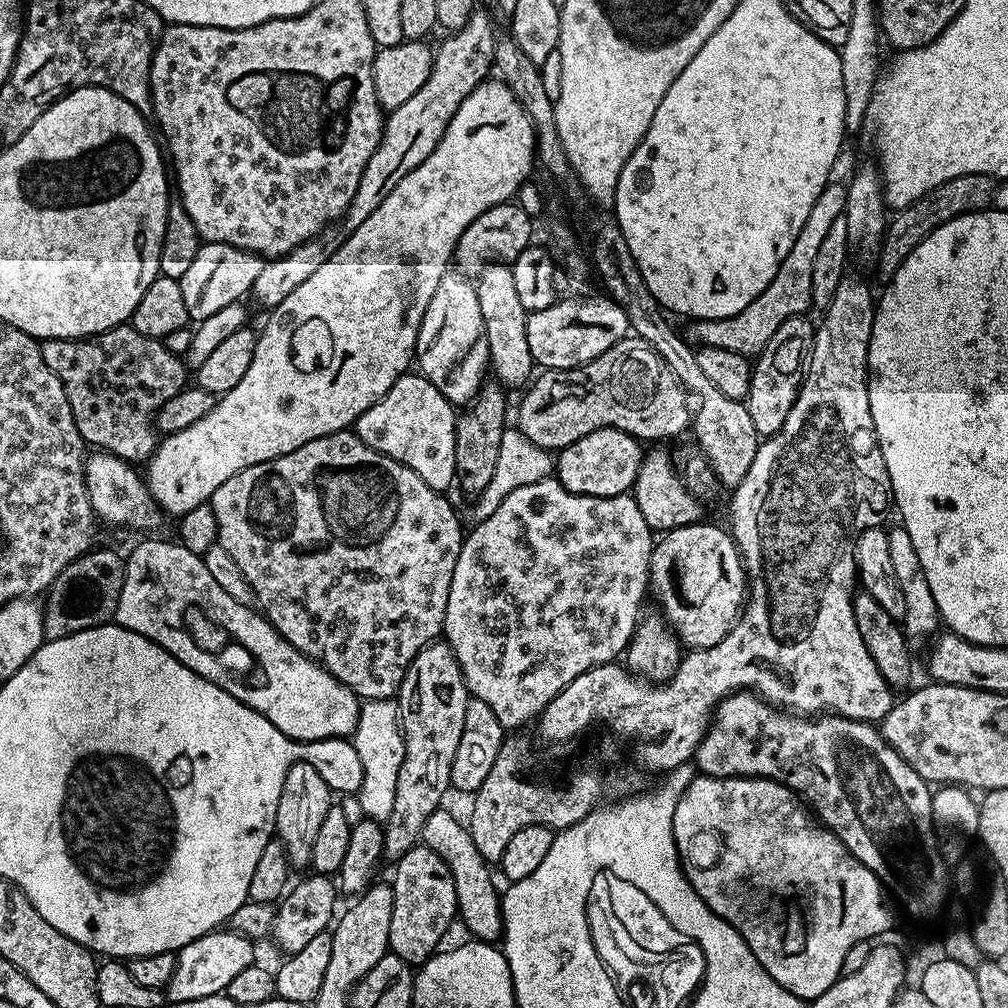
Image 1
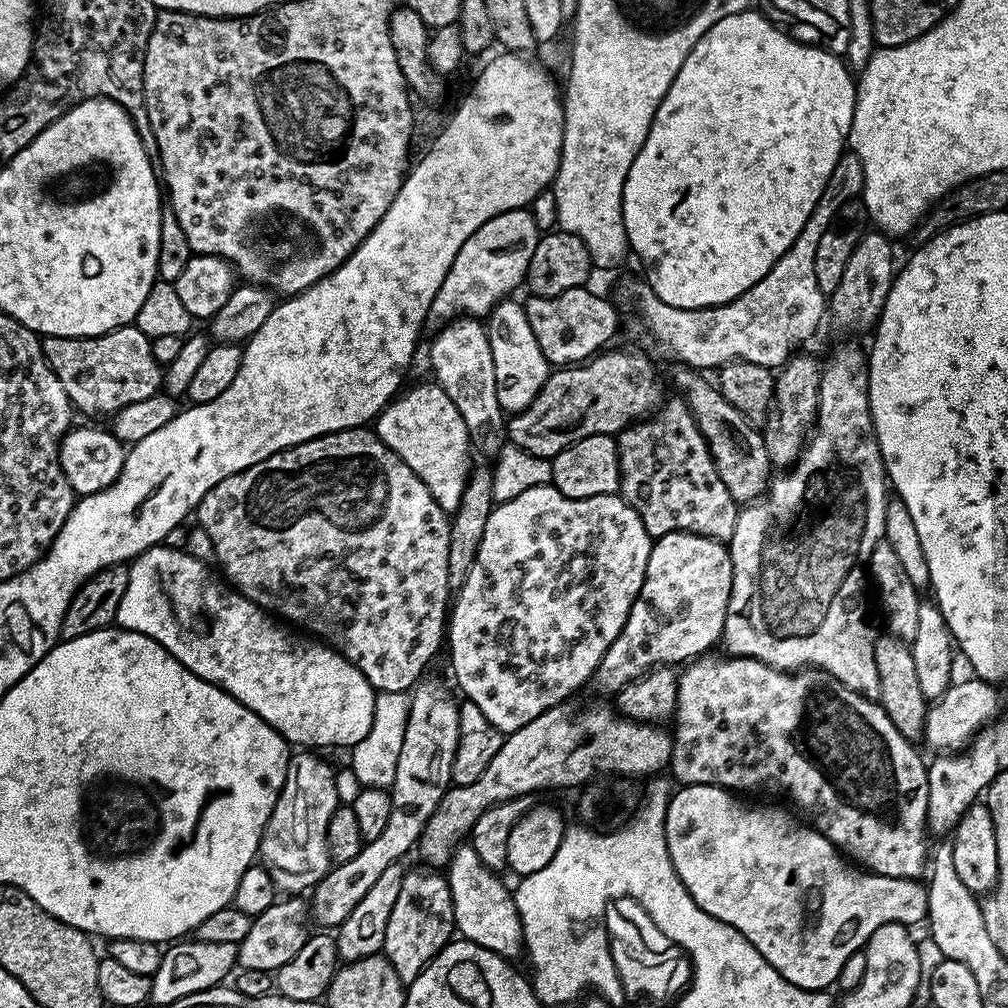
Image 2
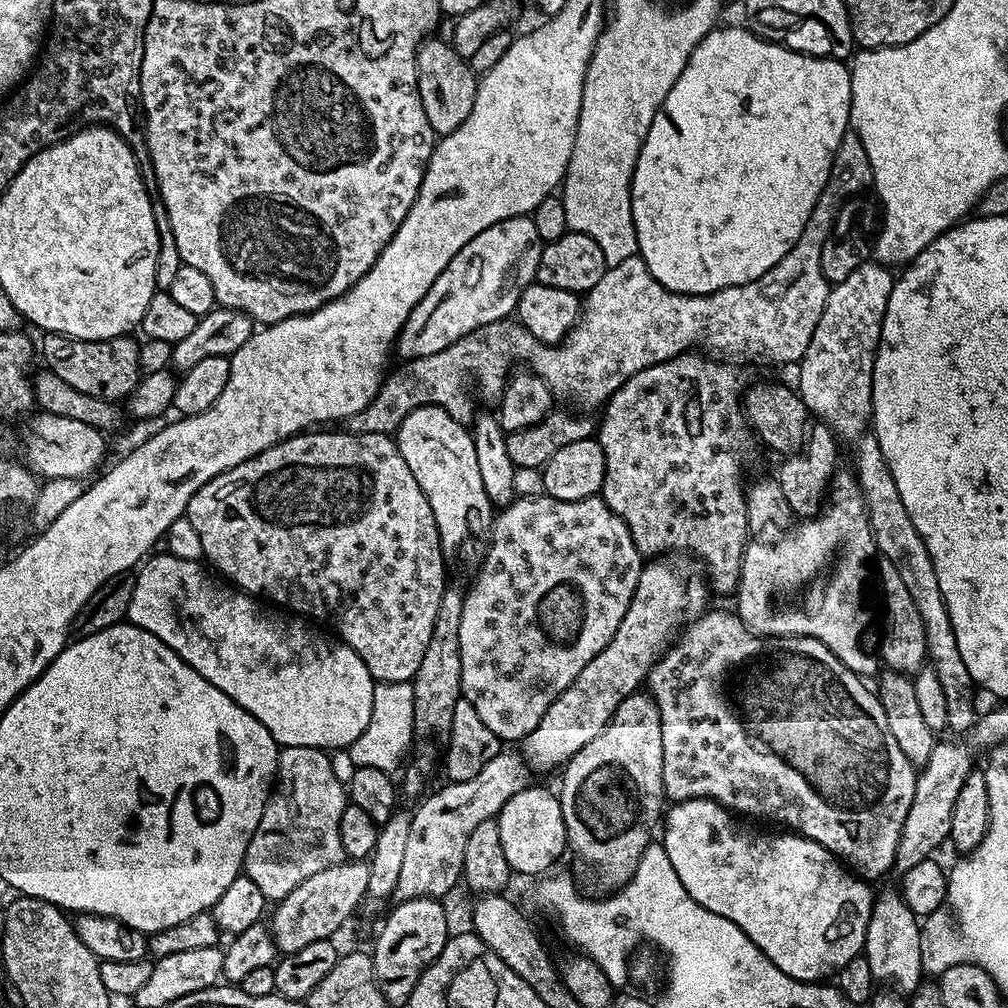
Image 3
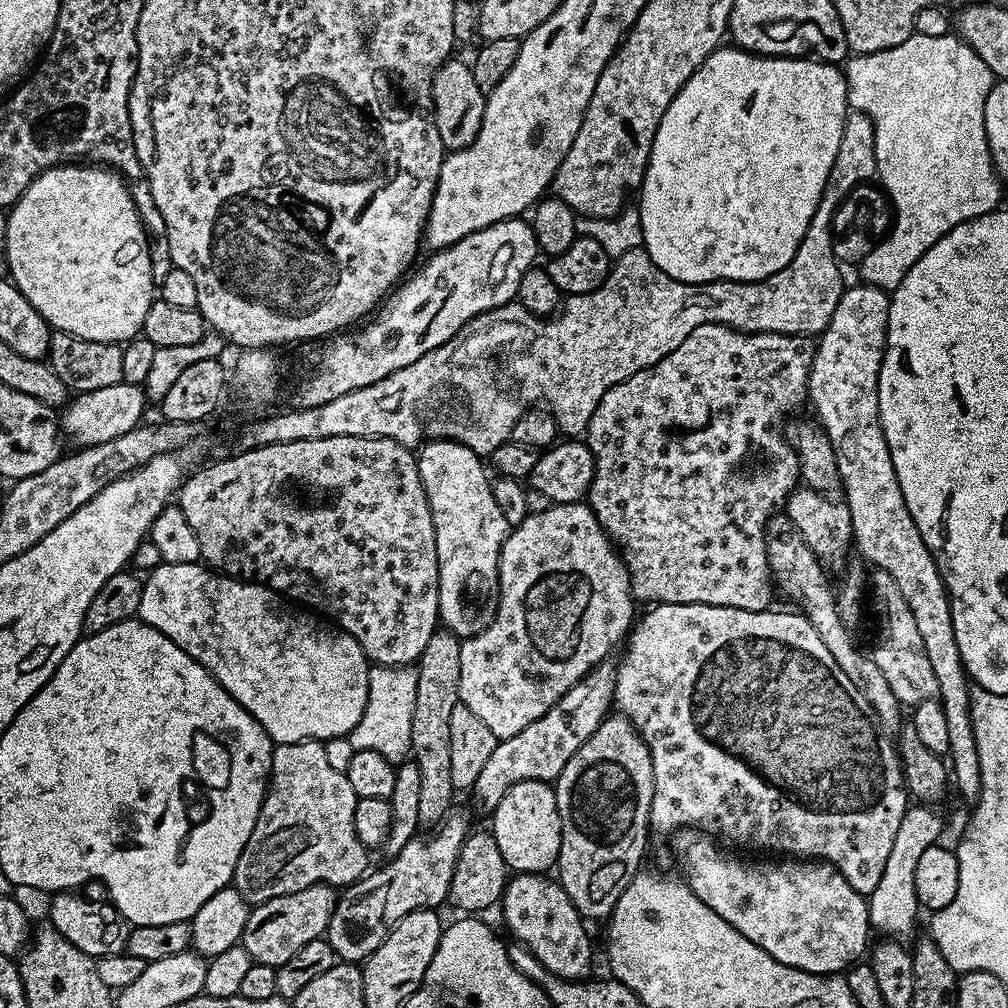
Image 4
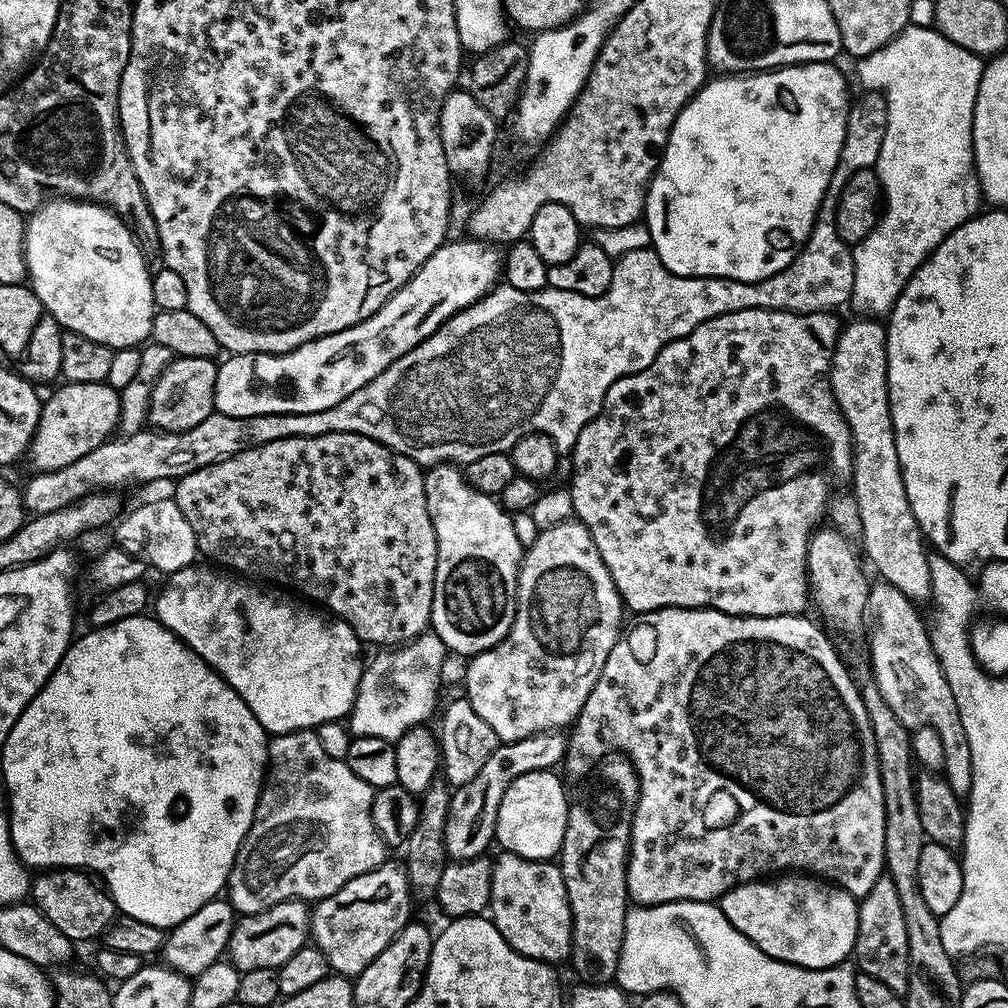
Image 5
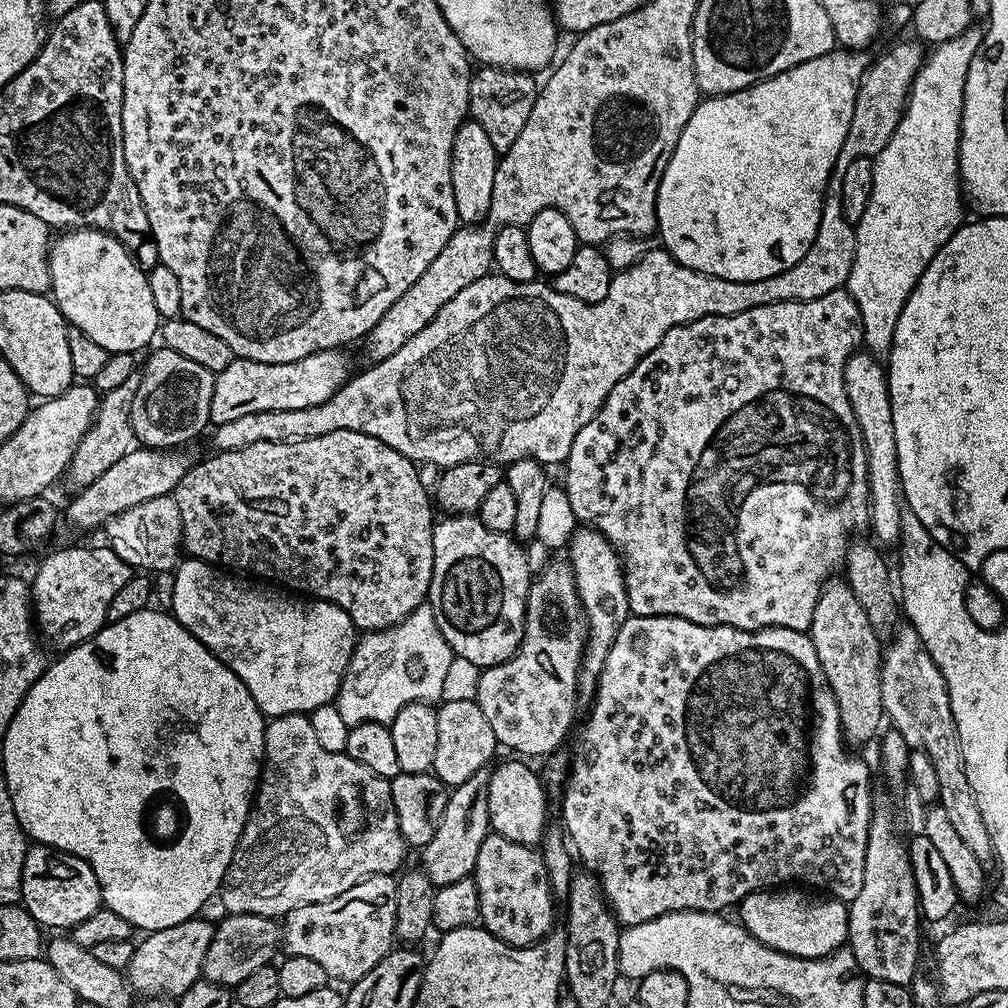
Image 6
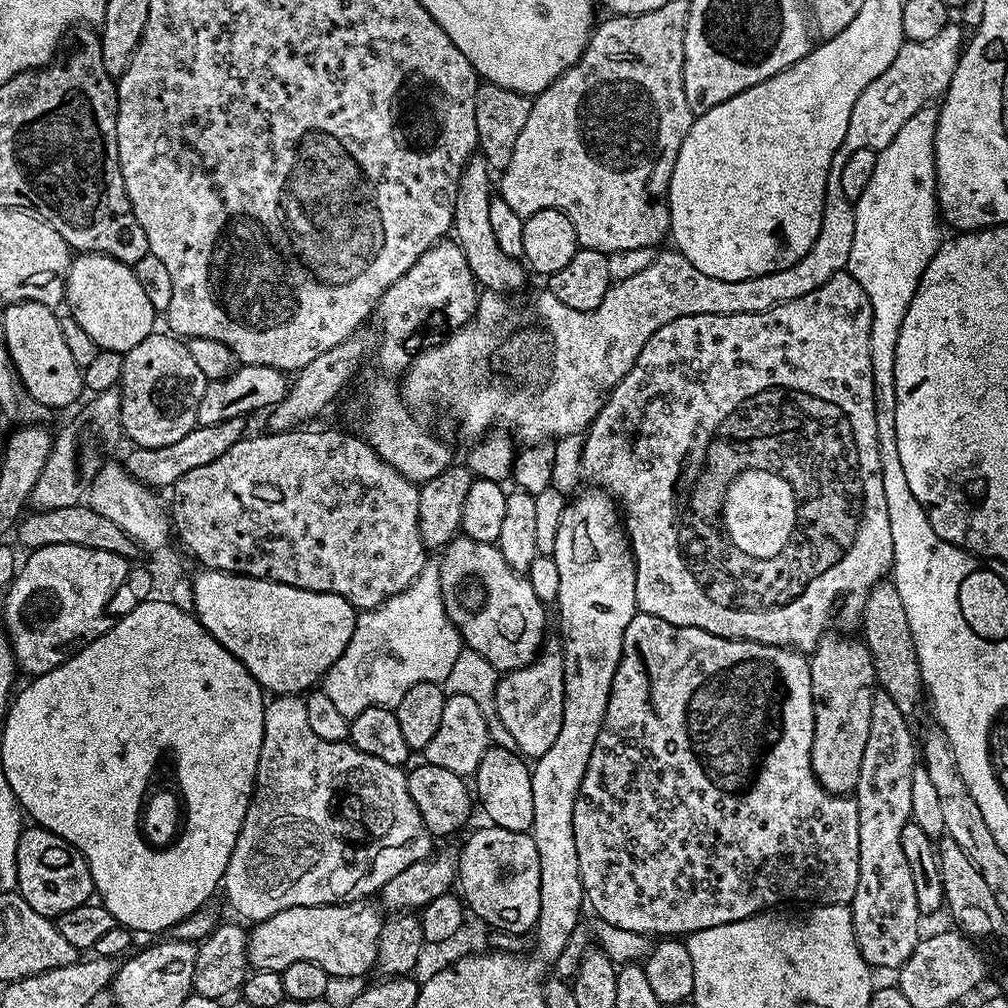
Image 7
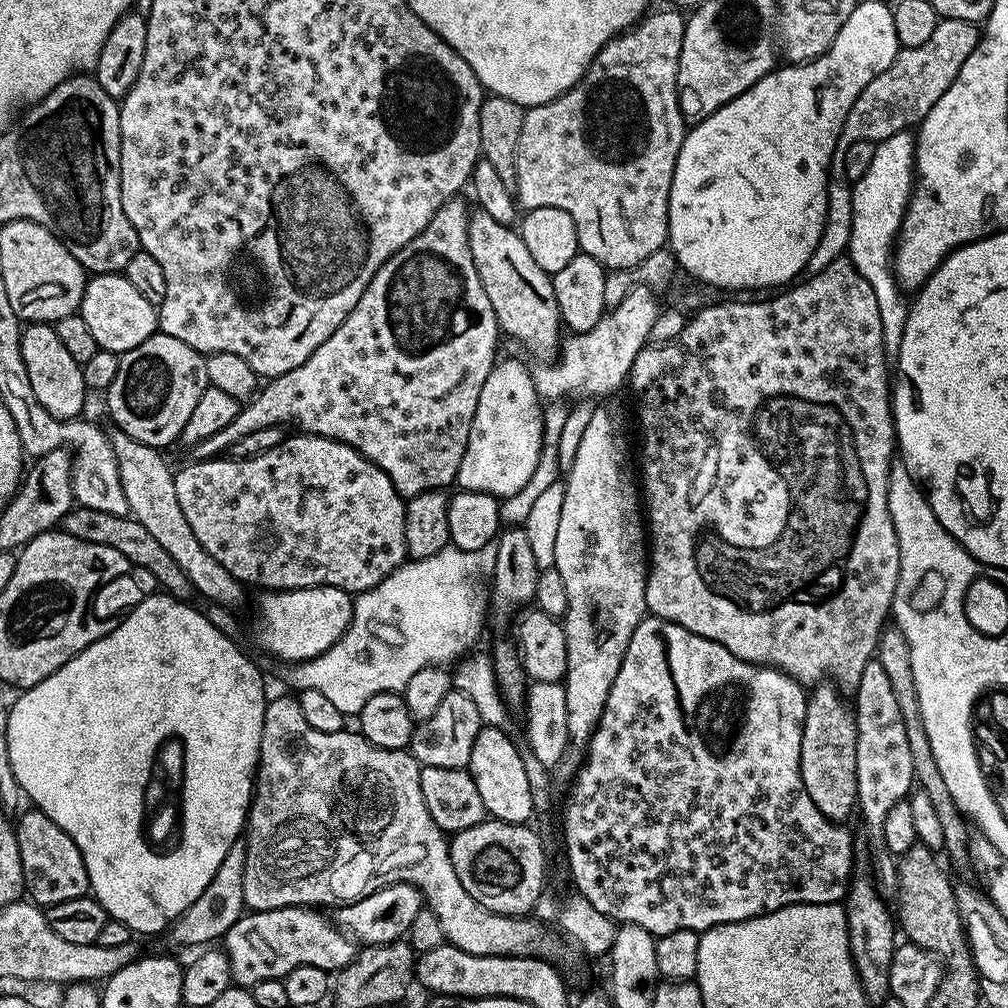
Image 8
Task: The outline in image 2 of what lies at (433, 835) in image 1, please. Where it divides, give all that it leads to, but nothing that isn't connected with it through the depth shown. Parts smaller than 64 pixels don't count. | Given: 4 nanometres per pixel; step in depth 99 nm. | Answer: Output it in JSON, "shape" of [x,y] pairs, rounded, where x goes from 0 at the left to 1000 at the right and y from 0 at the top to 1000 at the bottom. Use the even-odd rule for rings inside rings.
{"shape":[[[457,836],[455,841],[448,844],[448,849],[442,858],[442,872],[446,879],[446,891],[450,899],[450,921],[459,932],[470,935],[490,946],[500,949],[501,952],[511,953],[512,947],[520,944],[520,924],[518,911],[514,907],[512,891],[507,880],[496,874],[497,870],[484,861],[474,847],[470,847],[467,836]]]}

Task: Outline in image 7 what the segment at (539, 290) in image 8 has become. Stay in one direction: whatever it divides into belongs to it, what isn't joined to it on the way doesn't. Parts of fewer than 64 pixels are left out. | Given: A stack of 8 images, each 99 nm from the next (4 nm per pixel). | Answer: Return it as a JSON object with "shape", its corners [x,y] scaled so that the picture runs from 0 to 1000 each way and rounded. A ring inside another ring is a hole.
{"shape":[[[479,157],[465,159],[460,172],[454,177],[447,229],[450,231],[451,241],[456,243],[458,252],[462,252],[462,260],[477,287],[485,290],[512,292],[519,287],[516,285],[520,282],[522,266],[513,255],[498,252],[498,247],[490,236],[484,207],[490,193],[490,179],[489,176],[487,179],[484,174],[486,174],[486,168]]]}

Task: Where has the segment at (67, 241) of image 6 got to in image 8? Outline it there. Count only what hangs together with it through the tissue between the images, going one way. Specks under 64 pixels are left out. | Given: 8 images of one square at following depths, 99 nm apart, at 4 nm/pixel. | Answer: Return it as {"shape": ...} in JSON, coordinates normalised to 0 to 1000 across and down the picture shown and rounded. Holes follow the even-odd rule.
{"shape":[[[105,270],[95,272],[84,281],[78,313],[85,315],[85,323],[93,331],[93,339],[104,349],[122,351],[133,347],[145,335],[149,335],[157,325],[156,303],[145,300],[133,284],[121,272]]]}

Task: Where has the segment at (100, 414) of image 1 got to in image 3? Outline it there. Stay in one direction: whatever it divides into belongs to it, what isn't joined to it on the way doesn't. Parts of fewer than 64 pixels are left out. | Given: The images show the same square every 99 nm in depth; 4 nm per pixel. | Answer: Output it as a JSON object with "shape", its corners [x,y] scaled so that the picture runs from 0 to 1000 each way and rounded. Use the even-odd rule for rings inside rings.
{"shape":[[[44,329],[42,335],[44,338],[39,338],[38,349],[44,352],[47,368],[58,371],[58,375],[62,375],[62,379],[66,379],[68,383],[73,383],[73,387],[81,387],[81,391],[90,391],[93,395],[101,395],[102,397],[110,397],[112,399],[122,398],[135,388],[135,384],[140,379],[141,370],[139,367],[139,341],[136,338],[131,338],[130,332],[124,331],[122,333],[114,333],[113,335],[105,335],[104,337],[82,337],[81,335],[73,335],[72,333],[65,333],[62,329]]]}

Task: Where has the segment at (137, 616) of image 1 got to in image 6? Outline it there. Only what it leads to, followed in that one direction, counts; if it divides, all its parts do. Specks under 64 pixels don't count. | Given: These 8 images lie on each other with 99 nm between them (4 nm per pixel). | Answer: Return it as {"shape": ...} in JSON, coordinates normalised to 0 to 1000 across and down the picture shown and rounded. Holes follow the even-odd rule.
{"shape":[[[180,555],[173,564],[173,570],[170,572],[170,574],[172,573],[171,600],[169,600],[171,610],[175,612],[177,617],[181,617],[181,621],[185,621],[185,625],[188,625],[188,629],[192,629],[192,633],[196,633],[196,637],[204,640],[221,659],[228,661],[228,665],[232,665],[232,669],[236,669],[236,673],[240,673],[244,685],[248,685],[248,692],[252,692],[252,696],[258,701],[258,705],[262,707],[263,711],[309,708],[312,704],[315,704],[315,700],[330,697],[333,689],[337,688],[339,673],[345,668],[345,658],[350,645],[353,644],[355,634],[355,624],[351,621],[347,609],[343,609],[343,605],[339,605],[325,595],[303,593],[301,590],[291,589],[281,582],[271,581],[266,577],[255,577],[250,573],[233,575],[230,571],[233,570],[223,569],[217,563],[208,561],[203,556]]]}

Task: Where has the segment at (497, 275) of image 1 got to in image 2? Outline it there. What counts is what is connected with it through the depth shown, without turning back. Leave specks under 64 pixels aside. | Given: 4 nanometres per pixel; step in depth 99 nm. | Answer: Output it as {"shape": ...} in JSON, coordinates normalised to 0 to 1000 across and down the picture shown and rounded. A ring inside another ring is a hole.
{"shape":[[[501,296],[489,304],[482,314],[486,351],[490,351],[490,379],[494,387],[494,403],[502,411],[511,411],[522,407],[530,395],[534,395],[534,387],[544,377],[546,362],[542,351],[538,351],[538,343],[534,343],[534,335],[530,335],[530,327],[526,327],[526,318],[522,315],[519,301],[512,296]]]}

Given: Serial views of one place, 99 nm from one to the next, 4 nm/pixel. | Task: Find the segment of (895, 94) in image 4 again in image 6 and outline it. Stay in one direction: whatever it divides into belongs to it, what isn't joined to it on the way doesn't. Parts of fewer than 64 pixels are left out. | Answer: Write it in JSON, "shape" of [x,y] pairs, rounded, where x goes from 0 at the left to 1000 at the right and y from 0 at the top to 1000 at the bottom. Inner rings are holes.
{"shape":[[[961,30],[942,42],[930,44],[918,55],[901,91],[901,103],[895,117],[883,141],[879,141],[877,148],[867,157],[867,185],[855,216],[847,223],[849,247],[839,285],[847,300],[851,300],[855,312],[856,344],[870,355],[885,346],[895,304],[899,304],[911,276],[915,276],[927,252],[938,244],[957,217],[958,199],[952,182],[952,118],[956,108],[958,69],[962,69],[962,62],[976,41],[976,32],[968,31]]]}

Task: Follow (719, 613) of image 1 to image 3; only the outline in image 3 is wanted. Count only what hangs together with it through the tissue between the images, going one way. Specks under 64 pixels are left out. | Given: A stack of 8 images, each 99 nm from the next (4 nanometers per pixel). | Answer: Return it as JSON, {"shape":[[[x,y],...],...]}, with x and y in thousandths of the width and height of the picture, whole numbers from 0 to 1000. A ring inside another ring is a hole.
{"shape":[[[651,554],[636,563],[629,593],[625,593],[621,613],[613,617],[613,625],[609,625],[609,633],[605,633],[603,640],[592,651],[585,653],[585,657],[581,657],[577,669],[573,669],[573,673],[569,673],[569,677],[565,677],[565,681],[562,681],[562,685],[554,688],[546,704],[538,708],[538,716],[534,716],[532,723],[520,731],[518,749],[529,767],[544,766],[547,762],[552,761],[555,763],[563,757],[565,751],[573,748],[573,744],[577,744],[581,736],[593,732],[593,728],[597,728],[597,724],[605,716],[609,704],[613,704],[616,696],[642,676],[643,667],[663,646],[668,636],[682,624],[683,620],[691,615],[693,611],[698,610],[703,602],[702,591],[704,592],[704,583],[699,572],[695,568],[693,571],[685,561],[670,560],[667,556],[670,555]]]}

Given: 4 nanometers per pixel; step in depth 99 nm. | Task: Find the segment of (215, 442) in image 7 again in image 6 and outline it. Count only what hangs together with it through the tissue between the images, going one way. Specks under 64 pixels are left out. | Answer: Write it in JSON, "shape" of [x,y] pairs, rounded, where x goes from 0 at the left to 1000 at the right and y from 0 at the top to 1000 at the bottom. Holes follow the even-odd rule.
{"shape":[[[135,442],[130,448],[118,454],[109,466],[104,466],[93,478],[84,484],[78,485],[74,489],[72,496],[67,500],[67,520],[71,524],[80,524],[87,528],[90,524],[106,521],[107,515],[111,512],[124,508],[125,506],[137,502],[141,498],[149,498],[149,494],[161,494],[171,492],[174,489],[177,478],[188,467],[192,459],[191,453],[188,454],[183,446],[160,446],[158,444],[145,444]]]}

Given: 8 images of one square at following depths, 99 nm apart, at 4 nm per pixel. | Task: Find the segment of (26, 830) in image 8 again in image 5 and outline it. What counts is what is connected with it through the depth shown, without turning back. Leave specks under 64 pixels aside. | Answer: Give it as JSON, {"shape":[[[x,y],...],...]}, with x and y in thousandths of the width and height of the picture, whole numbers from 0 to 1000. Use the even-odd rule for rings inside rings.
{"shape":[[[53,861],[39,866],[31,874],[30,893],[51,917],[58,919],[72,935],[102,930],[103,924],[116,912],[115,896],[86,864],[73,861]]]}

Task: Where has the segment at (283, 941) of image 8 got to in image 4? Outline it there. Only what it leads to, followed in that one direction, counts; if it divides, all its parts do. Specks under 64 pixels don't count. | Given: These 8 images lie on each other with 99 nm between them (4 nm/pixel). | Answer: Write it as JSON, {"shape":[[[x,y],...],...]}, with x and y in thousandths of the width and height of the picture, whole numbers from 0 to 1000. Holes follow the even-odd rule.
{"shape":[[[449,804],[441,810],[437,818],[428,826],[426,833],[410,831],[395,843],[395,847],[388,850],[382,861],[366,864],[364,868],[344,878],[336,886],[333,901],[325,916],[323,931],[327,938],[333,944],[334,949],[341,954],[360,954],[379,938],[382,931],[389,926],[389,921],[403,911],[403,907],[414,905],[416,901],[436,902],[437,896],[444,893],[446,883],[446,871],[450,871],[450,855],[454,855],[454,843],[458,843],[458,835],[466,828],[464,813],[455,804]]]}

